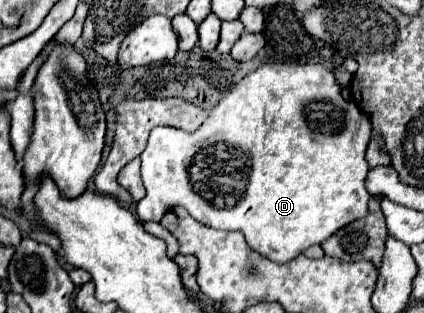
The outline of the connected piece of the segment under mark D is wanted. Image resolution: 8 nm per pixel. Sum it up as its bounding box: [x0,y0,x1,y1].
[137,63,373,263]

